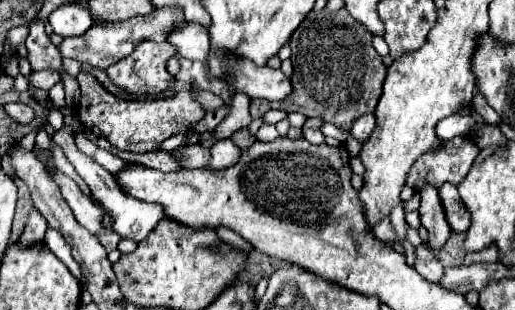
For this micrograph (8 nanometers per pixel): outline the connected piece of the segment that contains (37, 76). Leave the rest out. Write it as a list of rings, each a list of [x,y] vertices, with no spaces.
[[[39,70],[39,72],[31,72],[31,76],[29,76],[31,94],[33,94],[33,88],[49,90],[49,88],[53,88],[57,82],[61,82],[61,74],[59,74],[57,70]]]

